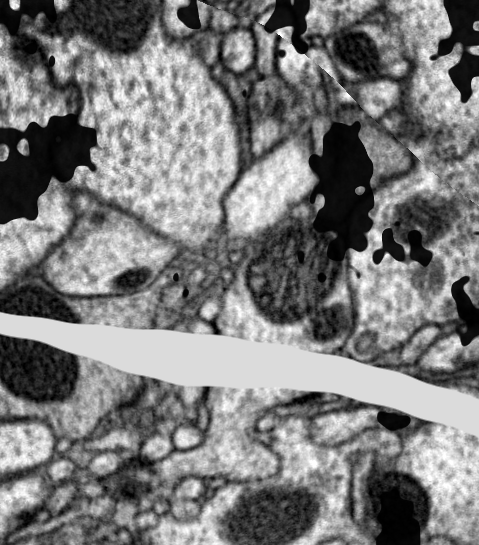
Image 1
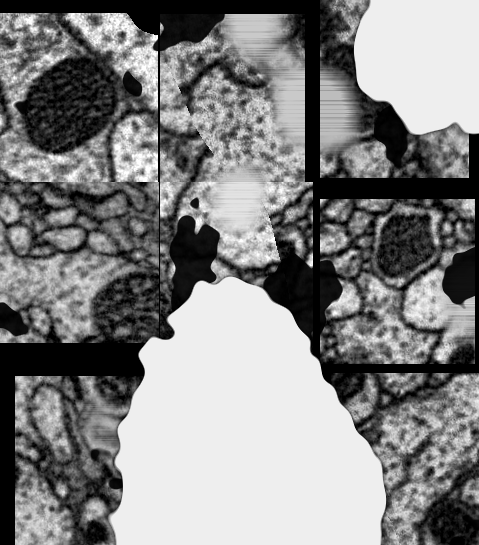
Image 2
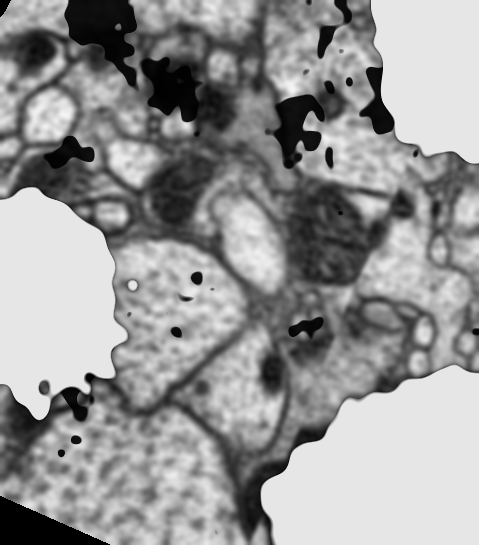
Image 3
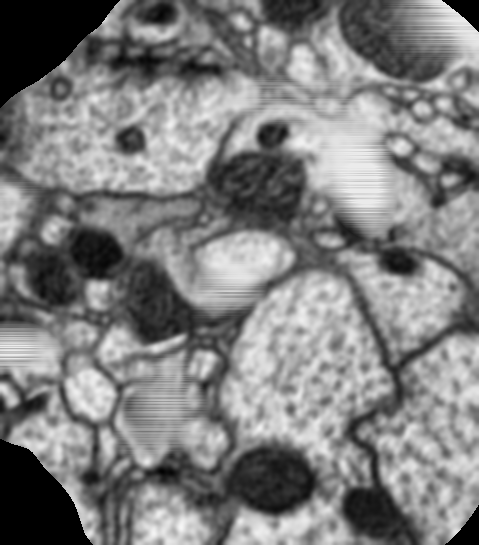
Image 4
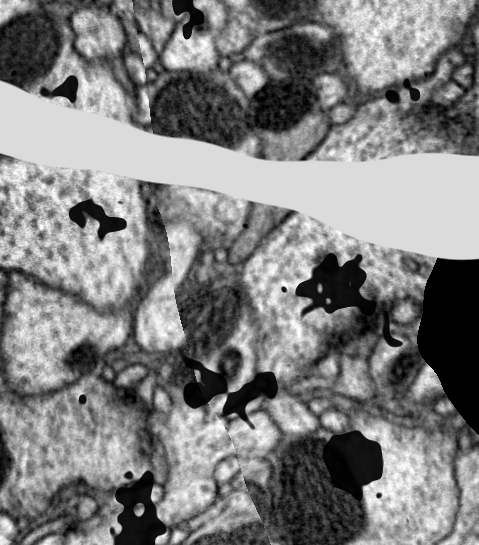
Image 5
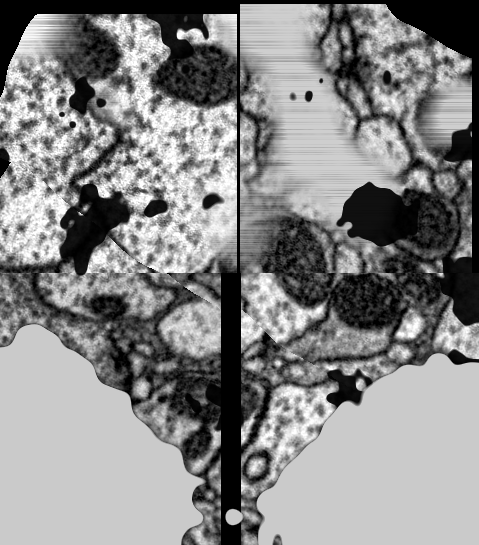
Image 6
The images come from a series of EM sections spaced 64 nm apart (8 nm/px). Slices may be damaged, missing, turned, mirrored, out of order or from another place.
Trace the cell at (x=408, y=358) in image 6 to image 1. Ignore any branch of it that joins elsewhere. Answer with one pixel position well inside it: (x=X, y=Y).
(x=392, y=123)

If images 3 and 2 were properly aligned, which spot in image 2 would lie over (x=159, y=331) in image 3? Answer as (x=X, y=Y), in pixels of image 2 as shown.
(x=226, y=154)

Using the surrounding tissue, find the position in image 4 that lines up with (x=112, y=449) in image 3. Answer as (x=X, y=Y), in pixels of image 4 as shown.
(x=427, y=439)

